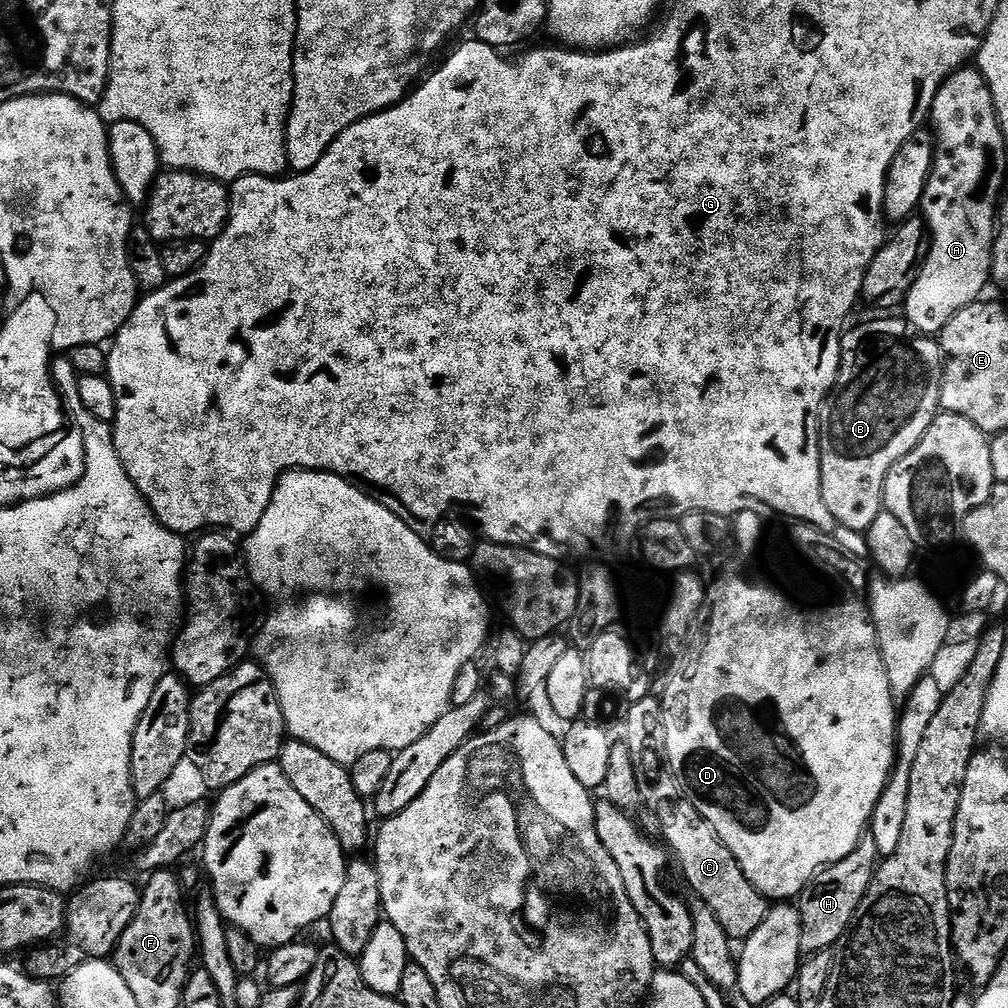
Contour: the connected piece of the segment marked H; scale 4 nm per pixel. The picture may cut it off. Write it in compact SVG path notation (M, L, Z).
M870 832L864 834L858 846L842 860L825 868L801 893L799 946L803 955L829 951L844 936L866 890L872 881L879 859L874 838Z

